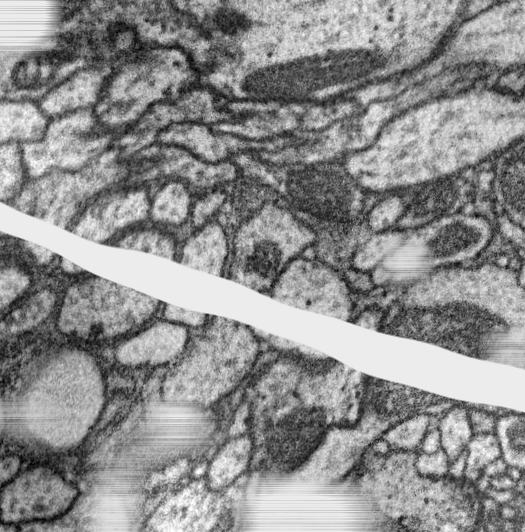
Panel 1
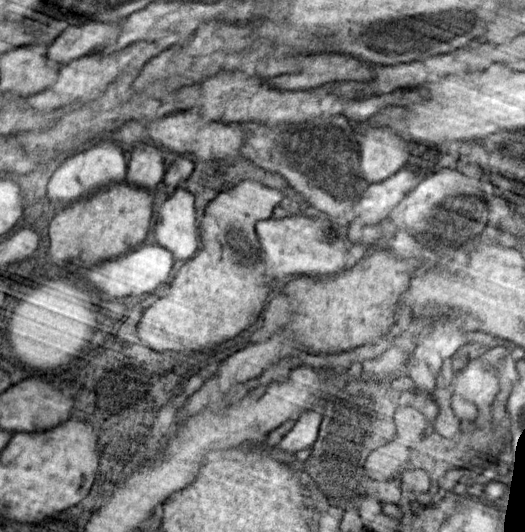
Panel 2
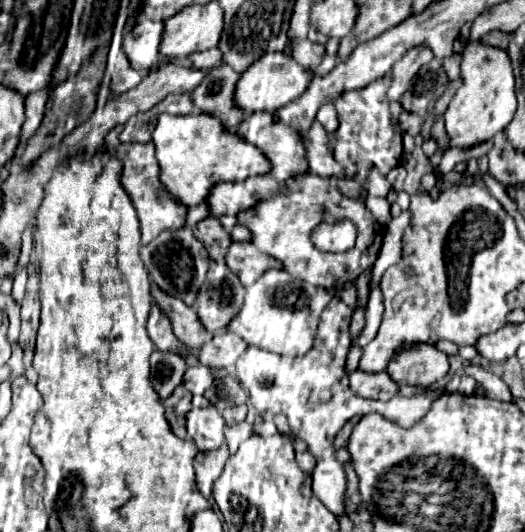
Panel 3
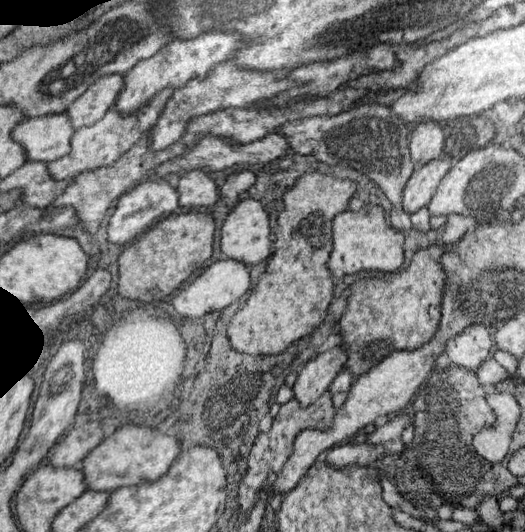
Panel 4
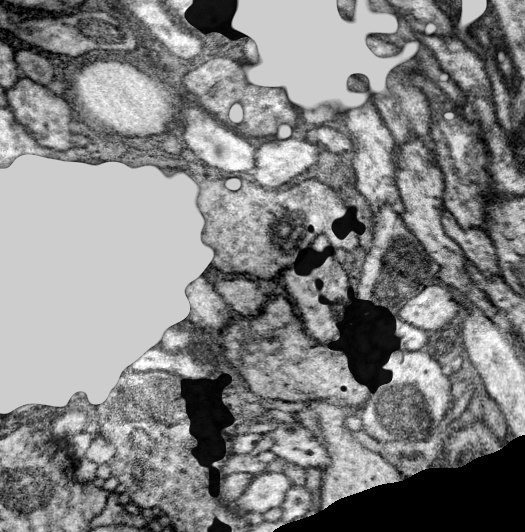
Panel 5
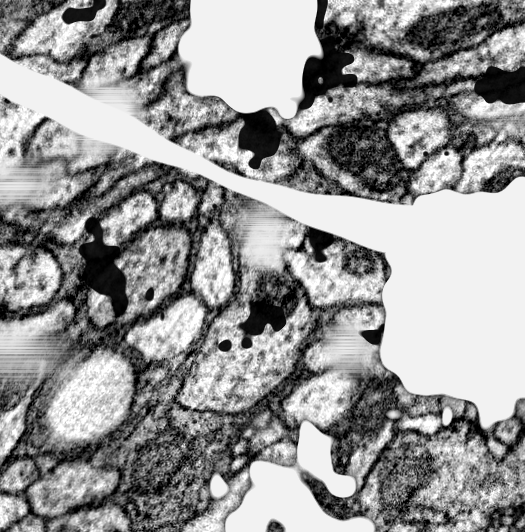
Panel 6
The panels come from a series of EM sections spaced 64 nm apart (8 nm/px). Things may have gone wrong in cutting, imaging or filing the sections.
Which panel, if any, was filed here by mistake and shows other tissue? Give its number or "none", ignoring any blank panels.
3

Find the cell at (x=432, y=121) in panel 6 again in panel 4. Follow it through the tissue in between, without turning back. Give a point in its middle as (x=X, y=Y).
(x=427, y=141)

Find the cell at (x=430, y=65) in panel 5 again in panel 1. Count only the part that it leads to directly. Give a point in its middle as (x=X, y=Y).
(x=68, y=144)

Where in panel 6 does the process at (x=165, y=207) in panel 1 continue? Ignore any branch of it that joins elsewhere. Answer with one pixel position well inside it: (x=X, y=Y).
(x=180, y=205)

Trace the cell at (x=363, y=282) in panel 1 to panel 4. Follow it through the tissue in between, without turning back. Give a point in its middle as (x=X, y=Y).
(x=368, y=137)

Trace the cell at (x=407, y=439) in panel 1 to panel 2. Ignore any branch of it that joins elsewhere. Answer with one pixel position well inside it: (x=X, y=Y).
(x=393, y=360)

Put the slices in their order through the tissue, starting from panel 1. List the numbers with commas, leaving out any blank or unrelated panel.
1, 4, 2, 5, 6

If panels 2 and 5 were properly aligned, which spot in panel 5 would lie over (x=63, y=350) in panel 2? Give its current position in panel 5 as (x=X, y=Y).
(x=105, y=116)

